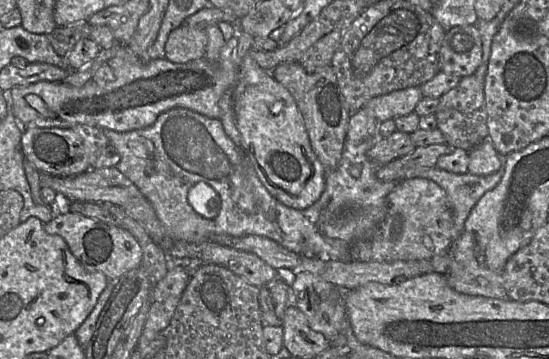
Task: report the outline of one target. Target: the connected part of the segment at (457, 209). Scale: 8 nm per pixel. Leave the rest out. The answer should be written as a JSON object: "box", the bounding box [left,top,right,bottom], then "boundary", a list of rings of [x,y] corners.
{"box":[413,156,504,230],"boundary":[[[501,156],[502,166],[493,174],[478,176],[469,172],[456,174],[438,167],[419,168],[413,171],[414,177],[422,177],[434,181],[446,193],[453,215],[453,230],[461,228],[469,216],[472,208],[487,192],[492,190],[501,180],[504,172],[504,159]]]}

